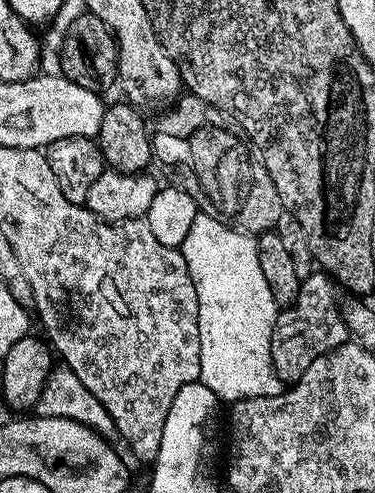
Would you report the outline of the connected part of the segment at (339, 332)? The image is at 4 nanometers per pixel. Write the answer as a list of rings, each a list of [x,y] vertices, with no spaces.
[[[314,273],[301,284],[297,300],[278,314],[271,337],[271,357],[282,384],[292,385],[307,373],[315,357],[323,357],[331,349],[343,345],[350,338],[341,316],[341,303],[337,299],[338,284],[324,273]]]

